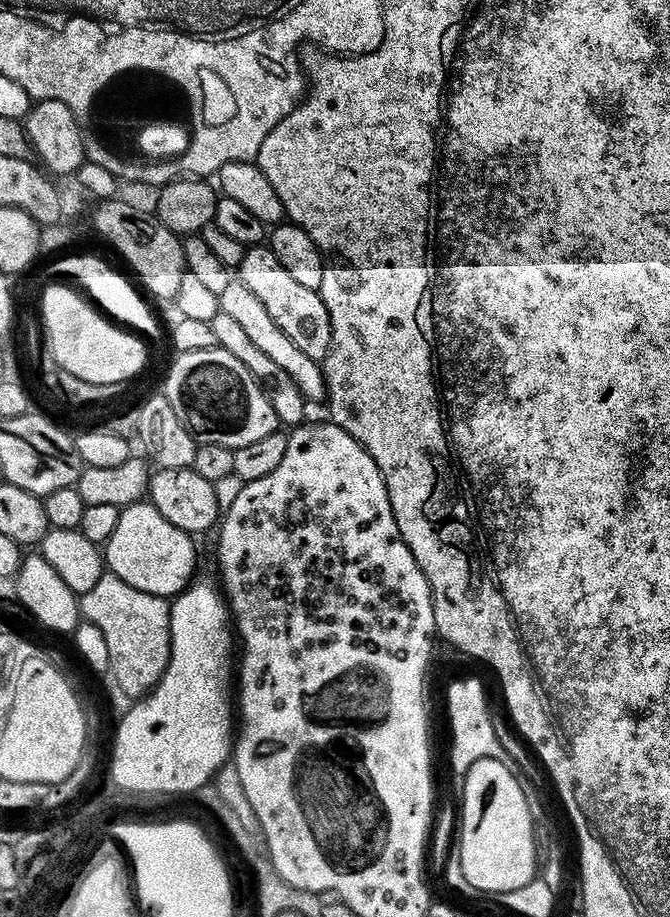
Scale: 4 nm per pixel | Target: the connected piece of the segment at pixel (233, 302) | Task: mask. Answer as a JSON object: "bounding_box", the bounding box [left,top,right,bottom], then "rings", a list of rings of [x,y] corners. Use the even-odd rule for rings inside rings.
{"bounding_box":[219,278,325,401],"rings":[[[234,278],[219,298],[220,310],[230,314],[230,318],[235,318],[240,323],[242,331],[250,337],[250,342],[254,342],[254,346],[258,346],[258,350],[262,350],[262,354],[266,354],[266,358],[274,361],[274,366],[278,366],[281,373],[296,385],[296,389],[300,391],[305,401],[323,401],[325,399],[323,367],[314,358],[302,354],[302,350],[298,350],[298,346],[294,346],[294,342],[290,342],[290,338],[286,338],[285,332],[278,327],[278,322],[274,322],[274,318],[270,318],[266,306],[262,306],[260,299],[239,278]]]}

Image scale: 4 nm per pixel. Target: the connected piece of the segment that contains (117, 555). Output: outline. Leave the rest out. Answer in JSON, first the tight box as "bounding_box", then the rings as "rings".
{"bounding_box":[102,502,196,598],"rings":[[[137,502],[120,509],[118,524],[114,526],[107,544],[103,545],[102,555],[107,571],[122,578],[122,582],[146,594],[175,598],[193,579],[196,548],[192,540],[189,533],[162,518],[162,514],[151,502]]]}

